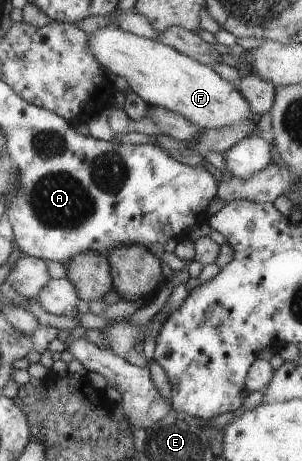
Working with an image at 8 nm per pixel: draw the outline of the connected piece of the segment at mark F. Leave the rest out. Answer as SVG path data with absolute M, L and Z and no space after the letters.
M99 27L93 35L87 36L87 50L93 53L103 70L123 77L149 106L164 107L201 129L221 129L241 121L258 120L247 100L231 82L221 78L211 66L203 65L163 43L122 28Z

